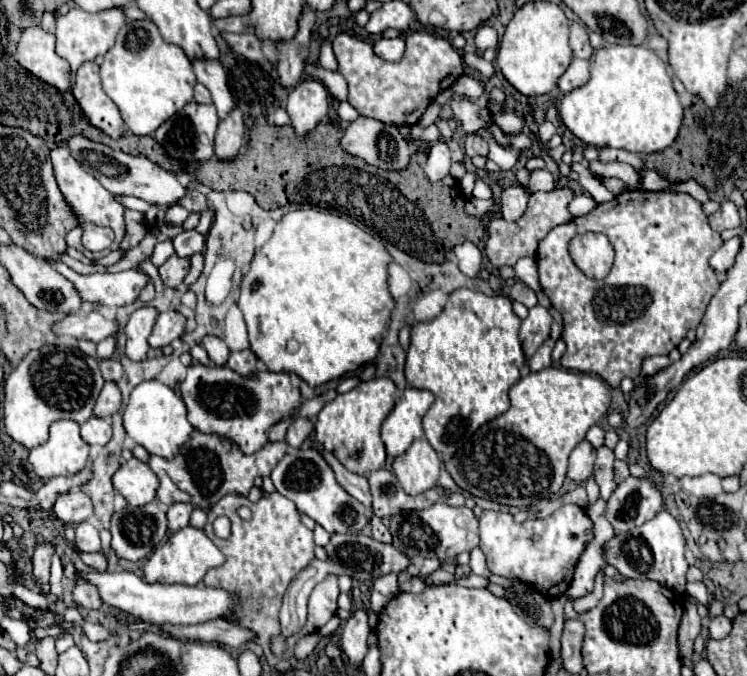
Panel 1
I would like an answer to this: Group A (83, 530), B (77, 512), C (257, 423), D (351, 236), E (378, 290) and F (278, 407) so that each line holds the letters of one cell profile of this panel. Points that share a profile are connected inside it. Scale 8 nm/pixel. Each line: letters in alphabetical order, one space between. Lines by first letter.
A
B
C F
D E

